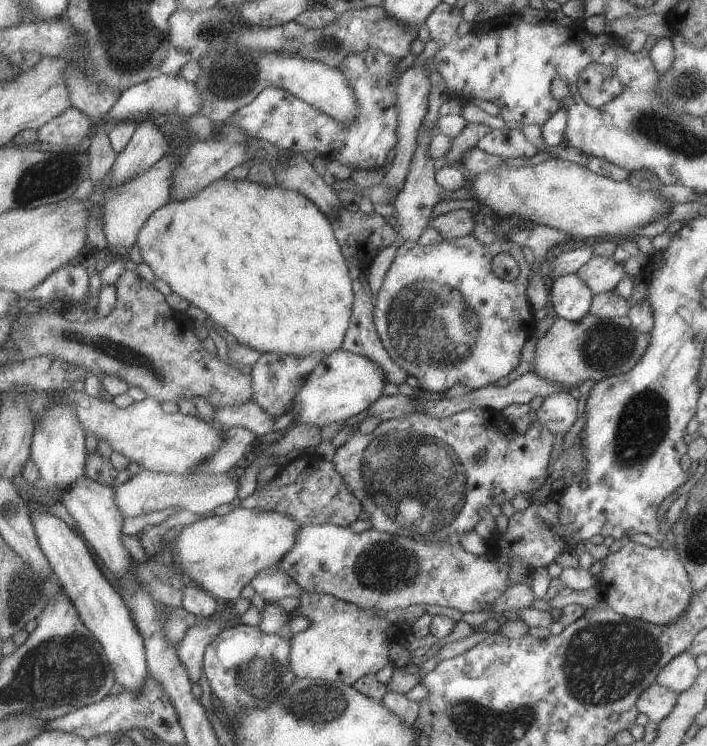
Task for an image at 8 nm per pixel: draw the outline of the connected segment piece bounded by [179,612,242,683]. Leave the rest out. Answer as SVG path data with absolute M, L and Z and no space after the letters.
M219 612L211 618L209 621L198 624L188 632L186 640L182 642L180 646L180 656L189 668L192 680L198 682L202 680L205 672L205 658L208 652L208 646L228 628L236 628L240 626L240 615L235 616L231 621L225 621L222 617L219 617Z

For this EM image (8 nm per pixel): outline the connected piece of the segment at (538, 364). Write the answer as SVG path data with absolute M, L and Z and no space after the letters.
M586 314L578 322L558 317L546 334L538 339L535 359L529 368L542 378L572 388L586 380L596 383L610 376L626 374L642 360L648 346L649 334L638 332L627 316L596 318Z

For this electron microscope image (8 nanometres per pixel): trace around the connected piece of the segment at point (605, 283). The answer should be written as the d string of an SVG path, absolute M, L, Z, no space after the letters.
M593 256L576 272L594 296L614 290L624 280L627 272L613 257Z

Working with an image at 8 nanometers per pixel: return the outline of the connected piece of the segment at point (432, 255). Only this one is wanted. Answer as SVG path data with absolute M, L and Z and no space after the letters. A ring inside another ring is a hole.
M474 235L424 246L407 240L398 247L378 292L373 312L376 332L390 358L419 380L421 390L444 393L456 384L476 390L494 384L502 376L514 376L521 371L520 351L534 334L537 322L526 296L530 268L522 247L501 237L490 246L482 246ZM503 251L516 260L520 269L513 281L506 281L492 271L492 258Z

